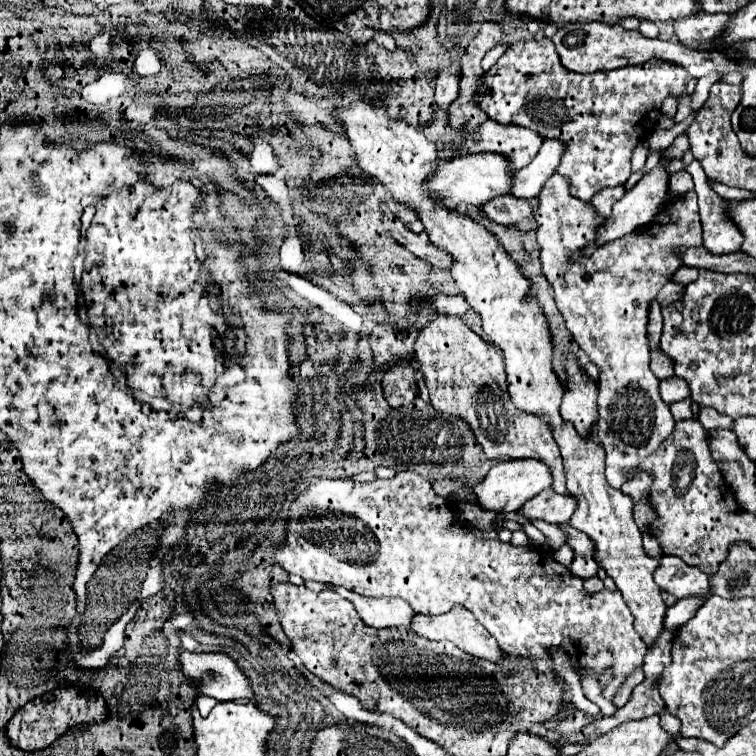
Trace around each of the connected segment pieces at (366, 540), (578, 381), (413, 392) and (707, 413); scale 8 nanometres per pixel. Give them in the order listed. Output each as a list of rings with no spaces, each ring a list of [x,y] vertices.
[[[399,472],[395,478],[391,480],[375,480],[375,482],[353,482],[353,480],[321,480],[313,486],[309,486],[291,506],[289,516],[287,516],[287,544],[283,550],[279,550],[277,554],[277,562],[289,572],[289,574],[297,574],[303,580],[315,580],[315,582],[329,582],[335,586],[343,586],[347,590],[353,590],[361,596],[373,596],[373,598],[383,598],[383,596],[399,596],[405,602],[409,602],[413,606],[415,612],[419,614],[427,614],[427,616],[439,616],[443,612],[449,612],[453,606],[461,604],[465,608],[469,608],[475,618],[489,630],[491,636],[497,638],[501,650],[509,656],[519,656],[519,658],[529,658],[533,662],[543,662],[545,666],[553,668],[553,658],[549,656],[549,648],[561,648],[565,650],[565,654],[571,660],[571,666],[575,668],[575,674],[579,676],[595,676],[601,682],[601,676],[605,672],[611,672],[609,684],[601,688],[601,694],[605,700],[613,702],[615,694],[619,692],[619,688],[627,682],[627,678],[643,666],[643,658],[647,654],[647,646],[645,642],[639,638],[639,634],[633,628],[633,616],[621,596],[619,590],[607,590],[603,588],[601,592],[589,594],[583,588],[585,580],[579,580],[577,576],[571,576],[571,570],[563,564],[559,564],[551,552],[543,550],[543,548],[535,548],[535,546],[513,546],[511,542],[501,542],[499,538],[495,540],[483,540],[477,538],[467,526],[463,526],[455,514],[455,510],[451,510],[451,502],[447,498],[441,498],[439,494],[435,494],[431,482],[427,478],[421,478],[415,472]]]
[[[567,354],[563,362],[569,382],[567,394],[561,402],[561,416],[563,420],[571,422],[579,434],[587,434],[597,424],[597,384],[587,378],[581,364],[575,360],[573,354]]]
[[[397,364],[383,376],[385,398],[391,406],[409,404],[419,394],[417,372],[411,364]]]
[[[701,408],[699,412],[699,420],[703,426],[707,426],[707,430],[719,430],[719,428],[733,428],[733,420],[729,416],[723,416],[711,408]]]

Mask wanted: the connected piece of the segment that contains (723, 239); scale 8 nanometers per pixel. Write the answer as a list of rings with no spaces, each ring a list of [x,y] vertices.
[[[693,160],[687,166],[687,172],[693,176],[695,192],[699,196],[699,214],[705,236],[705,248],[713,254],[731,254],[741,250],[743,234],[727,216],[727,200],[721,198],[709,186],[709,178],[705,176],[699,160]]]

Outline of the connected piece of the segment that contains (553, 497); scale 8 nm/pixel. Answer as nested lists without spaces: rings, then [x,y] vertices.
[[[547,488],[547,490],[539,492],[537,496],[533,496],[531,500],[527,500],[527,504],[523,504],[521,512],[531,520],[541,518],[545,522],[559,524],[559,522],[569,522],[575,508],[577,508],[575,496],[559,494],[553,488]]]

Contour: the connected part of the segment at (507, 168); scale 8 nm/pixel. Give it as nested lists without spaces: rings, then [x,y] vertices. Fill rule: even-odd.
[[[495,152],[463,154],[447,162],[443,168],[437,168],[437,172],[429,182],[429,190],[447,208],[457,208],[459,204],[481,206],[497,196],[507,194],[507,188],[511,188],[511,176],[515,176],[515,170],[511,168],[511,164],[507,164],[505,156],[495,156]]]

